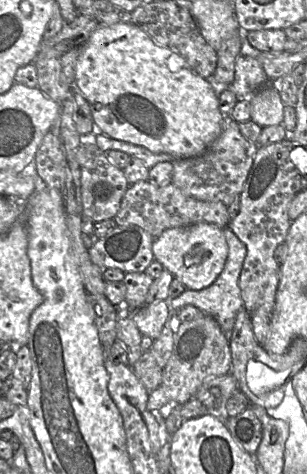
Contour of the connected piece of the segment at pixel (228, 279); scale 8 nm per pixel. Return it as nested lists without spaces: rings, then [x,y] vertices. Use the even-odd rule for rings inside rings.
[[[228,226],[223,229],[225,240],[228,246],[225,266],[218,278],[208,287],[203,289],[186,289],[179,296],[170,301],[171,310],[177,311],[186,305],[192,305],[206,314],[212,316],[220,325],[228,340],[234,329],[238,312],[244,307],[239,287],[239,277],[245,260],[247,249],[245,244],[235,235]]]

